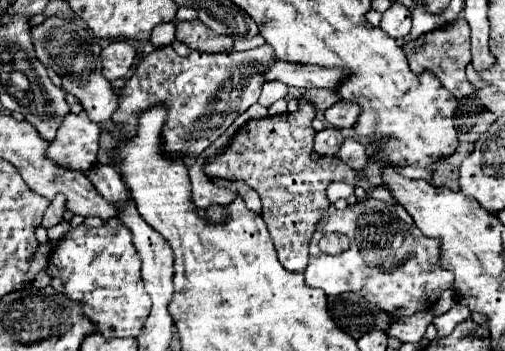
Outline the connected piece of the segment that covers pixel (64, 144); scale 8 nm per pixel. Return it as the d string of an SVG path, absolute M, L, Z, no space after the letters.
M67 114L57 130L53 146L49 146L49 158L65 166L75 166L87 172L97 162L99 150L99 126L89 122L87 114Z

